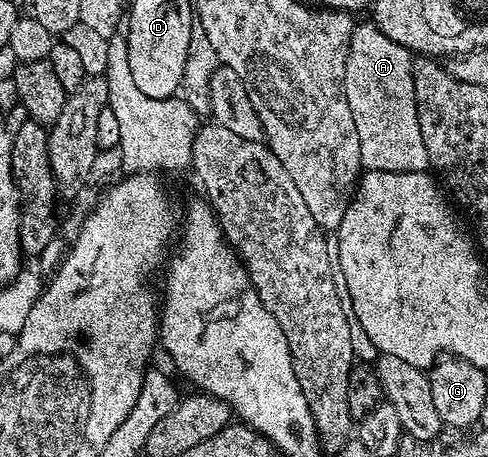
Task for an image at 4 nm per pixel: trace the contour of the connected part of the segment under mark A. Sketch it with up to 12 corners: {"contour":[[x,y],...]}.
{"contour":[[358,23],[345,97],[364,163],[424,172],[409,49]]}

